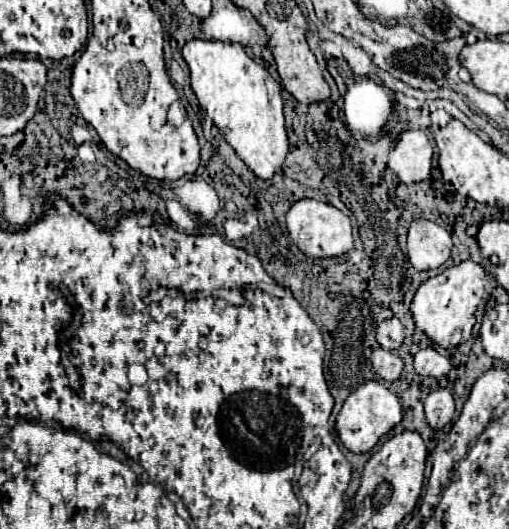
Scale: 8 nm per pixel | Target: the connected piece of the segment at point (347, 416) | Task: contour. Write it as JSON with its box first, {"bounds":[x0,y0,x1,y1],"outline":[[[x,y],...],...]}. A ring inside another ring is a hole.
{"bounds":[336,381,402,453],"outline":[[[368,381],[356,391],[348,395],[344,401],[338,417],[336,417],[336,431],[342,441],[342,445],[352,451],[352,453],[366,453],[370,451],[382,435],[392,431],[398,423],[402,421],[402,405],[398,397],[382,383],[378,381]]]}

